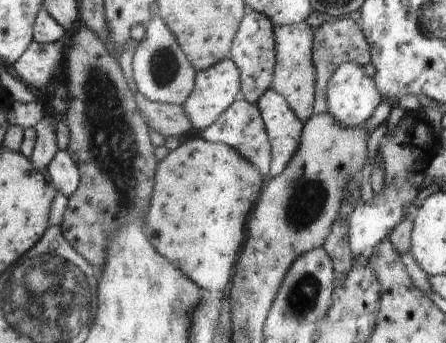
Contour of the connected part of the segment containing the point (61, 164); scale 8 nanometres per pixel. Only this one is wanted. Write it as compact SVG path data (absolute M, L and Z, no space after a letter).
M57 151L56 157L48 165L49 179L65 199L71 199L80 187L80 170L76 160L68 151Z

